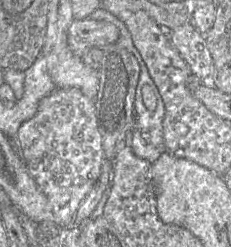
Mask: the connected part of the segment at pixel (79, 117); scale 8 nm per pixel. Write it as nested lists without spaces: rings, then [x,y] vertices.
[[[56,88],[40,101],[34,117],[20,126],[17,143],[19,155],[50,203],[54,224],[67,229],[98,180],[104,160],[95,102],[78,88]]]

